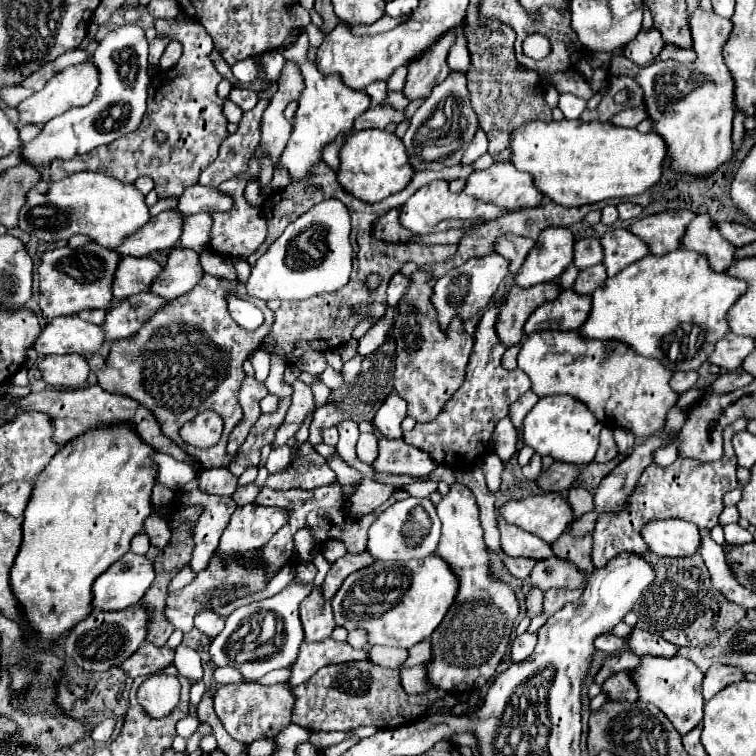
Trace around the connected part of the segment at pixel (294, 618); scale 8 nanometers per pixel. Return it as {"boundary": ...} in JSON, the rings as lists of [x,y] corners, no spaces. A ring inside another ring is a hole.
{"boundary":[[[321,553],[314,557],[314,563],[319,563],[319,572],[313,584],[301,586],[293,580],[279,594],[259,600],[259,602],[251,602],[247,606],[237,608],[233,614],[229,614],[223,632],[211,640],[211,646],[209,646],[211,660],[217,666],[237,668],[247,680],[259,680],[271,670],[291,666],[299,656],[299,646],[303,644],[299,604],[313,586],[319,586],[323,582],[327,570],[330,569],[329,562]]]}

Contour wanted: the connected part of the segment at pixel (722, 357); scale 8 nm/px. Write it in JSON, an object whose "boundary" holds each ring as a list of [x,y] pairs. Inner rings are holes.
{"boundary":[[[727,334],[721,342],[717,342],[715,352],[709,356],[711,364],[717,364],[723,370],[739,370],[745,356],[755,350],[755,340],[749,336]]]}

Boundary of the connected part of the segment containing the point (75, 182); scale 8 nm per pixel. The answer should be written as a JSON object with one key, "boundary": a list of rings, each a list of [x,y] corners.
{"boundary":[[[77,172],[71,174],[69,178],[63,178],[61,182],[39,182],[33,190],[27,194],[27,202],[19,214],[19,228],[27,234],[37,236],[39,240],[51,242],[51,240],[69,240],[75,234],[85,234],[97,244],[105,248],[117,248],[121,246],[131,234],[141,230],[149,222],[149,206],[145,204],[145,196],[133,186],[133,184],[123,184],[115,178],[109,178],[99,172]]]}

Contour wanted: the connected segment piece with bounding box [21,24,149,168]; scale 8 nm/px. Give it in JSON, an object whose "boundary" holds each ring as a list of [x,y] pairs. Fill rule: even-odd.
{"boundary":[[[125,24],[125,26],[111,30],[99,42],[93,54],[93,62],[99,68],[99,80],[101,80],[95,92],[95,98],[87,106],[69,108],[65,114],[47,122],[41,128],[37,138],[23,144],[21,162],[33,168],[43,168],[55,160],[71,160],[73,156],[87,154],[101,144],[109,144],[115,138],[133,132],[139,126],[145,114],[145,108],[147,108],[145,100],[147,100],[147,88],[149,88],[147,40],[145,40],[143,28],[135,24]],[[115,106],[121,106],[119,118],[111,116],[111,108]]]}

